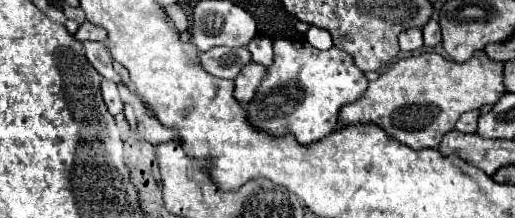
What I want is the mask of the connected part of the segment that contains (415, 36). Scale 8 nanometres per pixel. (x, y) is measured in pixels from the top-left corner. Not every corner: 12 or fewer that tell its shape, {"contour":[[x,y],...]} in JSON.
{"contour":[[409,28],[399,34],[403,52],[423,46],[421,28]]}

